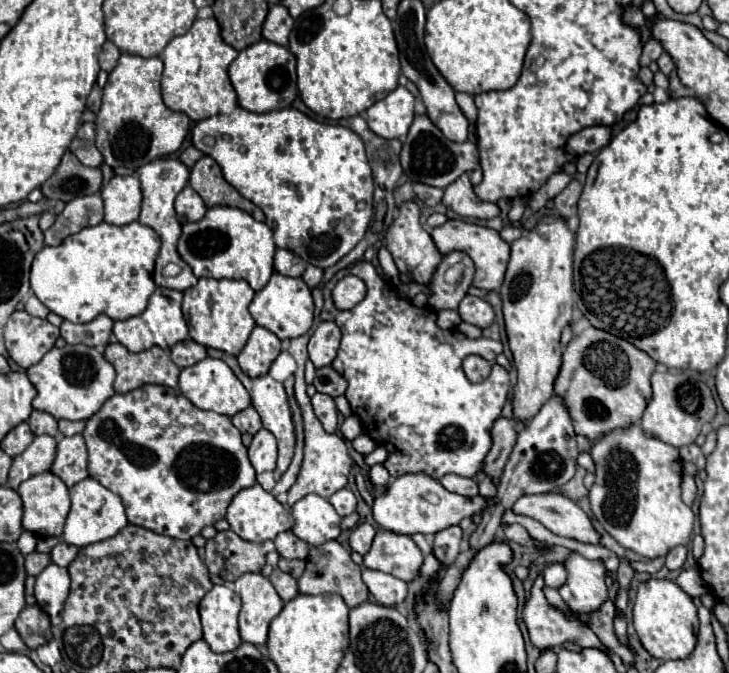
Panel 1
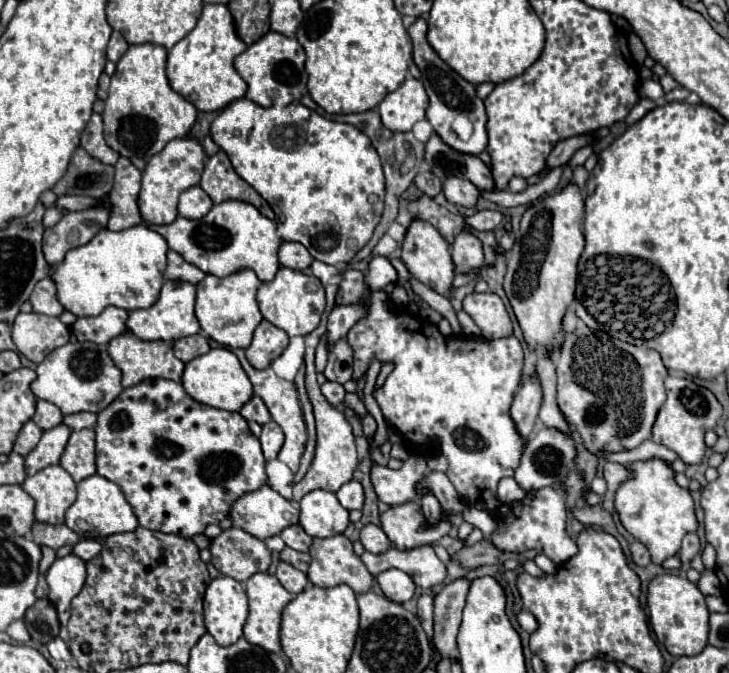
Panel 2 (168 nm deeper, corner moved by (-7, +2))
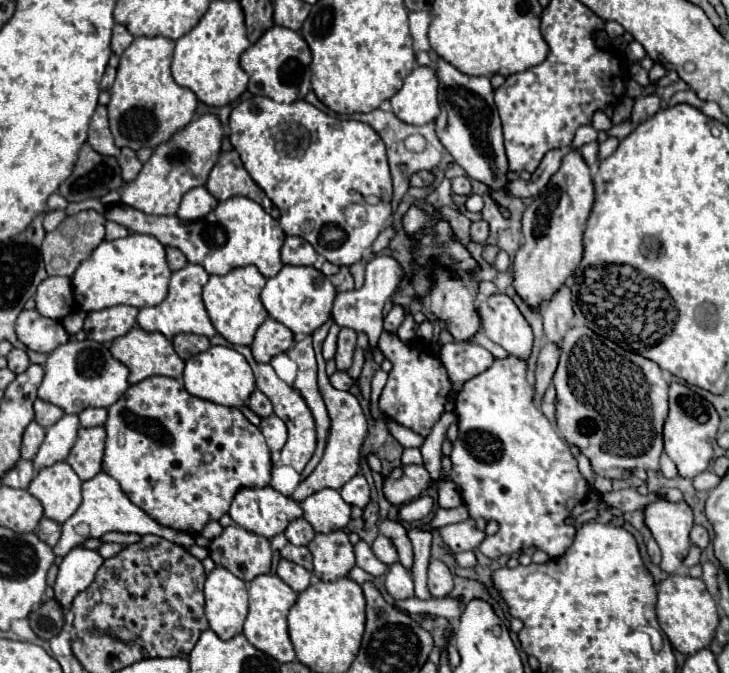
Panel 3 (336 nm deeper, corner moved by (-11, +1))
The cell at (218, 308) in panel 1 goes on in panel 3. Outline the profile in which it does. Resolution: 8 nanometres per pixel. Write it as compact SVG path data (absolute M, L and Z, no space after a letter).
M254 265L232 269L224 277L210 275L208 283L204 285L202 299L204 299L206 311L208 311L208 317L210 317L212 325L214 325L214 329L228 343L232 343L232 345L252 345L256 329L268 317L268 311L260 303L260 291L262 291L264 283L266 283L264 275Z

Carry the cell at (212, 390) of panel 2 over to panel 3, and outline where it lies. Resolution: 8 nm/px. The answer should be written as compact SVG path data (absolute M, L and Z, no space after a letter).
M214 345L204 353L198 353L196 357L190 357L184 367L184 387L190 395L224 405L224 407L242 407L244 401L252 395L256 389L254 385L254 375L244 359L236 349L232 347L220 347Z

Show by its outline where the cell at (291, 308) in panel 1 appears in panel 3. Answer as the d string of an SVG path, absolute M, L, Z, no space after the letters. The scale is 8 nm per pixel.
M284 265L276 277L270 277L266 281L266 287L260 293L262 305L266 307L272 319L286 325L292 333L304 335L314 333L322 323L326 323L326 319L330 317L334 297L336 291L322 271L314 267L294 267L294 265Z

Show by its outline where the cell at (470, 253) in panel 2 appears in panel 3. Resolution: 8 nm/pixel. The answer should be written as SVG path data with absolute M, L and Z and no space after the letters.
M474 221L472 227L470 227L470 237L474 243L484 243L488 239L488 233L490 233L490 227L486 221Z

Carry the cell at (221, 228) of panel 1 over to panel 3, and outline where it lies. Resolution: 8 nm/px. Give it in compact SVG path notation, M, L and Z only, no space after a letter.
M232 197L222 201L212 213L198 221L182 221L176 215L154 217L124 203L108 207L104 217L124 225L132 233L148 233L154 235L162 245L180 249L190 263L202 265L210 275L226 275L236 267L256 265L264 277L274 277L284 265L280 261L280 249L286 239L284 231L280 229L278 221L272 219L256 201L246 197Z

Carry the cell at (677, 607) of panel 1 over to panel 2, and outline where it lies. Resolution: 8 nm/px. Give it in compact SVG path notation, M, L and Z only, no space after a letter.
M674 574L656 576L648 586L648 616L658 642L662 642L672 656L694 656L708 644L710 612L706 608L704 594L688 578Z

